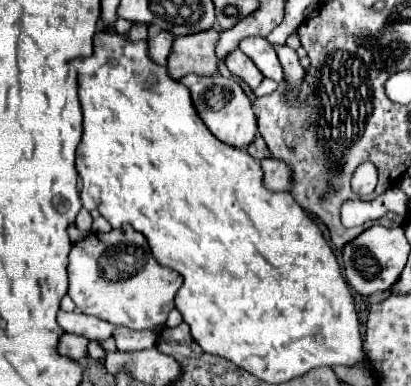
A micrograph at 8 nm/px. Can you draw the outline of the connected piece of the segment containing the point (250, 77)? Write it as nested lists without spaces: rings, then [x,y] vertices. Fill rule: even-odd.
[[[237,49],[237,51],[231,51],[231,53],[225,57],[225,65],[227,65],[227,69],[229,69],[233,75],[241,77],[251,89],[257,89],[257,87],[259,87],[263,75],[261,75],[261,71],[253,65],[253,61],[243,55],[243,51],[239,51],[239,49]]]

